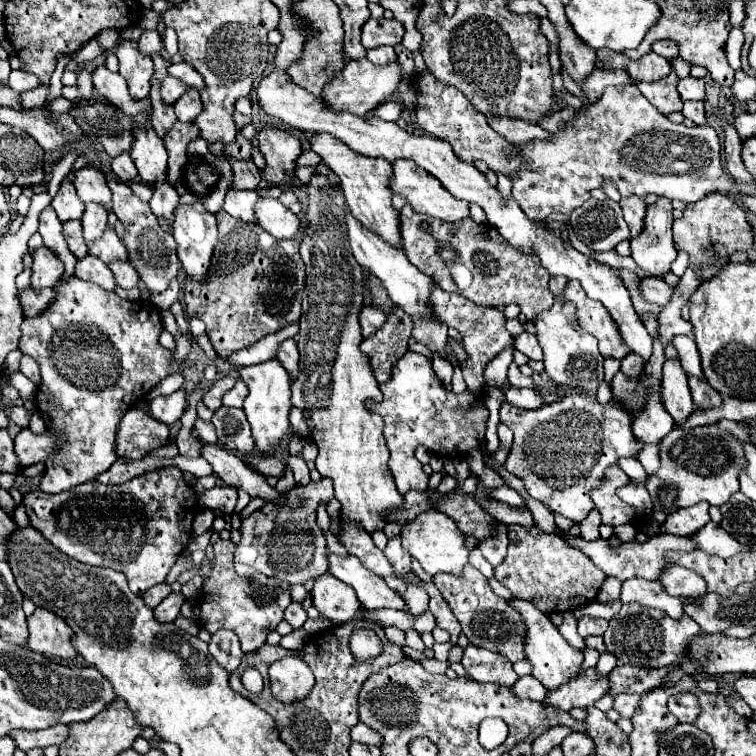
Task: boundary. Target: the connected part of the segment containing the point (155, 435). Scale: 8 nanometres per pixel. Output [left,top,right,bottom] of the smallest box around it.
[118,401,170,459]

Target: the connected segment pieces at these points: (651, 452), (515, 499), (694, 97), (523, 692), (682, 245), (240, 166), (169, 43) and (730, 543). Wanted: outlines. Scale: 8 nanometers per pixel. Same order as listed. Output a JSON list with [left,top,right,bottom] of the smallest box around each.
[[638,443,660,475],[488,485,524,507],[678,77,704,101],[512,675,548,703],[674,193,752,279],[230,159,260,189],[164,27,178,56],[690,523,750,557]]

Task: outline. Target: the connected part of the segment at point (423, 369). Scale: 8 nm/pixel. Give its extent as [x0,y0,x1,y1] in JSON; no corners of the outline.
[368,353,488,495]

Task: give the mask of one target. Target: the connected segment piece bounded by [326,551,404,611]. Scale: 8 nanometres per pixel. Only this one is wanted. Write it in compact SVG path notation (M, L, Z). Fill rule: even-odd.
M332 551L326 553L328 557L328 571L354 587L360 603L368 609L380 609L380 607L390 607L390 609L404 609L404 601L396 597L396 593L384 583L382 577L374 575L372 571L364 569L360 561L352 555L336 555Z

